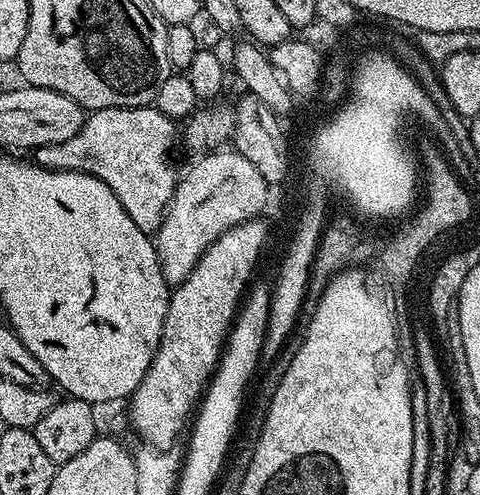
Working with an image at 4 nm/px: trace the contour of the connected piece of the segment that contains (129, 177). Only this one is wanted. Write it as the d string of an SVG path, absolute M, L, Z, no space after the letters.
M152 105L100 109L87 114L76 137L39 147L33 152L32 159L47 171L79 171L104 181L120 205L124 205L124 213L136 221L136 229L154 237L166 218L166 208L176 186L176 174L170 168L174 127L175 120Z

